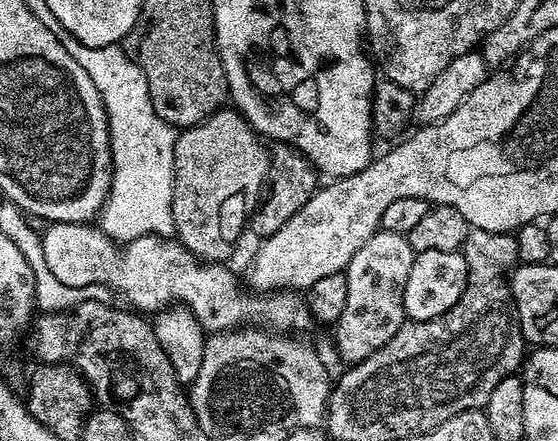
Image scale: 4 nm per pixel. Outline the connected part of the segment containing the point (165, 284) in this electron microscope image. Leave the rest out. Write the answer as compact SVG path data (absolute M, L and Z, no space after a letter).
M57 221L46 226L42 230L43 250L45 251L45 263L49 271L65 287L89 287L101 285L108 290L116 289L132 310L143 315L155 315L160 310L182 303L198 319L208 334L225 333L238 330L240 327L266 327L271 331L295 331L291 329L307 329L313 325L311 312L307 310L307 302L295 291L272 291L260 293L244 287L227 270L223 263L201 263L178 240L166 237L138 237L126 242L120 247L110 237L103 234L102 229L91 223L81 221Z

